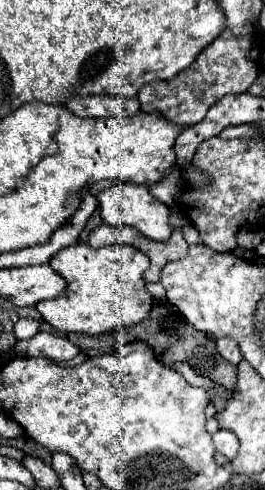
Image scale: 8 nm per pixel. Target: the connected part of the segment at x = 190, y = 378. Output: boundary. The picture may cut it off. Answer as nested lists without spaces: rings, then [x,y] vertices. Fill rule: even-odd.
[[[173,363],[169,367],[183,375],[186,381],[195,387],[204,388],[204,390],[210,390],[210,386],[214,384],[209,378],[204,378],[194,372],[188,363]]]

